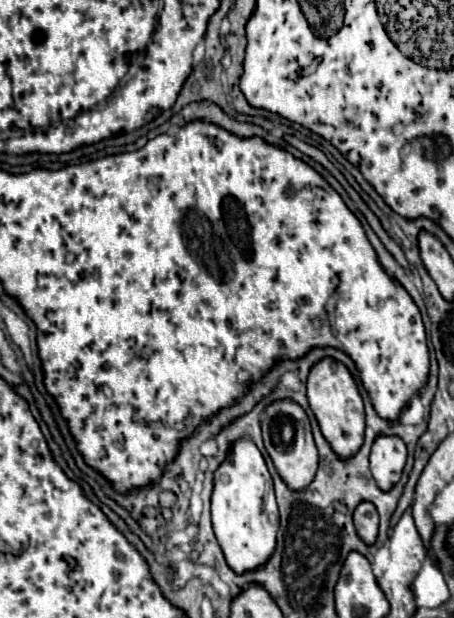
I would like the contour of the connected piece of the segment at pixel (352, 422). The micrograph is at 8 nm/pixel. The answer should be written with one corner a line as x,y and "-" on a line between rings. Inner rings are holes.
326,359
314,365
306,385
308,385
310,409
320,425
324,439
330,443
332,451
342,461
354,457
364,443
364,403
350,371
340,361

